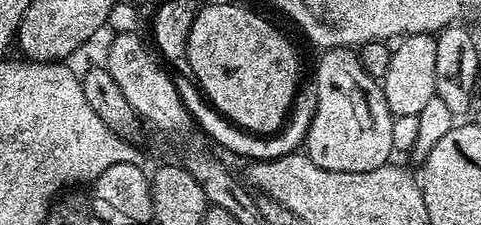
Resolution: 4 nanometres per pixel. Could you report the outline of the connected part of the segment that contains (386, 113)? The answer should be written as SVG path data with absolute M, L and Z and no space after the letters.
M352 48L327 49L320 56L317 61L317 74L315 74L318 85L318 109L311 120L309 133L305 137L304 152L316 165L327 171L362 173L383 167L392 158L389 156L394 156L395 150L391 143L394 116L387 107L382 82L378 78L367 75L367 71L363 71Z

